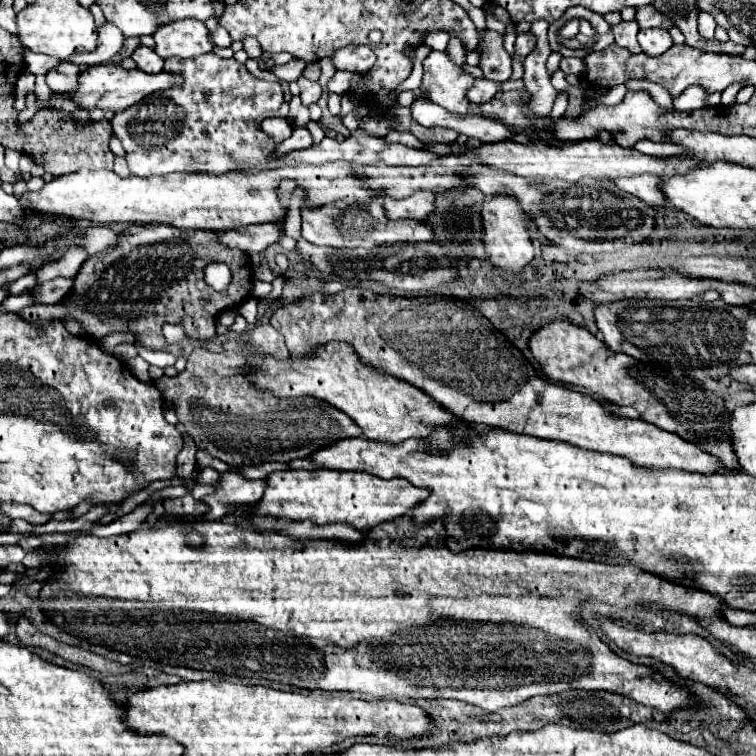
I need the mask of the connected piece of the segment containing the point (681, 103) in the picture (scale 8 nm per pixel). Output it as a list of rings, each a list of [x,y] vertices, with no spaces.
[[[689,87],[683,91],[683,95],[675,97],[673,103],[675,103],[675,109],[679,111],[691,111],[691,109],[705,107],[705,99],[707,99],[707,93],[701,87]]]

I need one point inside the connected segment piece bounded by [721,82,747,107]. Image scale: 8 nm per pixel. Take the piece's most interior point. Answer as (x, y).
(728, 97)

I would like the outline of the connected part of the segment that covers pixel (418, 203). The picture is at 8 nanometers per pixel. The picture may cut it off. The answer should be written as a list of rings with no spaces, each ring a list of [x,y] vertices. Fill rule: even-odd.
[[[417,191],[403,201],[389,197],[379,197],[391,219],[427,219],[435,211],[435,195],[427,191]]]

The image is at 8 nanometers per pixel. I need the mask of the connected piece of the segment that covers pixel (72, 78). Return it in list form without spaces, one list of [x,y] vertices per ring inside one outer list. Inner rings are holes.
[[[61,63],[57,69],[51,69],[47,73],[47,85],[55,93],[73,93],[73,89],[77,87],[77,73],[81,73],[77,65]]]

